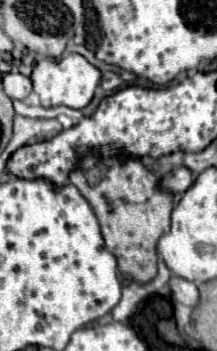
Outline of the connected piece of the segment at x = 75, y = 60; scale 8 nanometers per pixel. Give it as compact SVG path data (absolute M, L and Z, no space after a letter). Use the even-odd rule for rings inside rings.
M67 53L59 59L45 57L33 67L33 73L31 73L33 91L39 95L39 101L45 107L53 107L53 105L67 105L73 109L87 107L89 101L93 99L99 79L101 79L99 69L95 69L85 57L81 57L77 53Z

